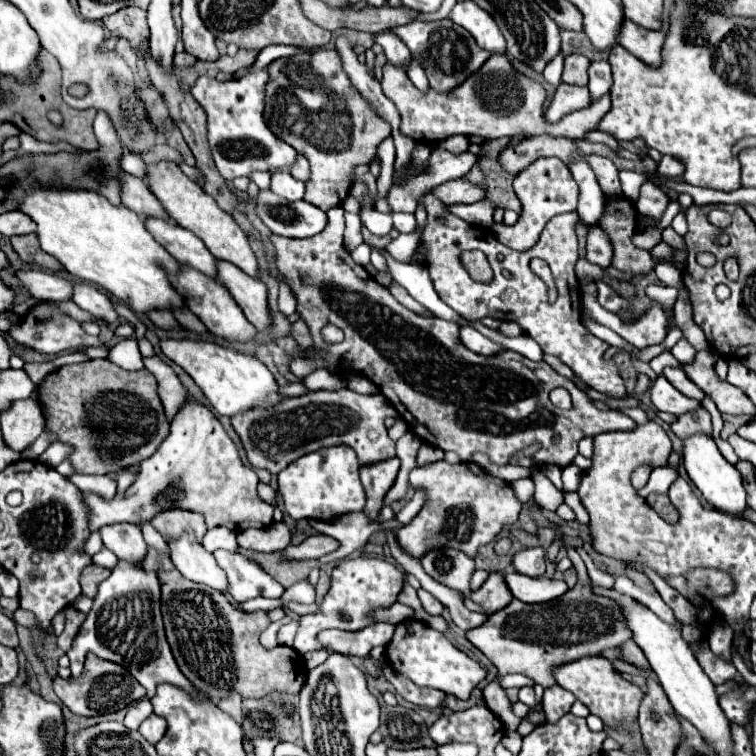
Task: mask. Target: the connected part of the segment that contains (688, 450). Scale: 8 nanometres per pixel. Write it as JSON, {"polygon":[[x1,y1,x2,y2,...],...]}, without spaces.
{"polygon":[[690,435,688,439,682,441,682,459,684,459,684,467,688,477,692,479,692,483,700,489,700,493,704,495,704,499,714,505,716,509,736,515,740,517,742,511,746,509,746,491,742,485,742,477,738,475,736,467,730,465,722,453,718,451,716,443,712,441,710,435]]}

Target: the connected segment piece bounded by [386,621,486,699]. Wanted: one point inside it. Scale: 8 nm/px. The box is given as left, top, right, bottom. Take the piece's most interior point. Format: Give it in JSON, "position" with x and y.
{"position":[426,656]}

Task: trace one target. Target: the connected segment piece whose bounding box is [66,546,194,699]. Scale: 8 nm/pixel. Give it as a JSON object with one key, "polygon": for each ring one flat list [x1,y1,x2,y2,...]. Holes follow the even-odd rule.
{"polygon":[[105,546,92,557,92,561,110,570,114,568,114,573,106,581,102,581,102,585,98,587,94,605,90,613,86,615,86,621,82,623,78,635,74,637,72,649,66,653,70,657,72,677,78,677,82,673,86,655,94,653,100,659,114,661,122,667,128,667,130,675,146,689,148,699,154,697,158,683,172,683,172,685,184,687,186,691,194,689,192,683,178,669,172,657,172,651,168,647,168,641,166,641,166,634,162,627,162,615,160,615,158,575,154,571,144,571,140,565,118,561,116,555],[142,595,150,599,150,605,126,605,128,601,142,597],[120,603,124,603,124,607,120,607],[150,607,152,607,152,619,150,619]]}

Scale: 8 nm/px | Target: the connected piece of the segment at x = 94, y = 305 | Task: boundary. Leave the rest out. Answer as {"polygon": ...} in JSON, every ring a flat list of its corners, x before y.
{"polygon":[[74,283,72,301,74,301,80,309,84,309,84,311,100,317,100,319,104,319,106,323,114,323,114,321,118,319,114,307,112,307,112,301,108,299,108,295,100,293,100,289,96,289,96,287,92,287,92,285]]}

